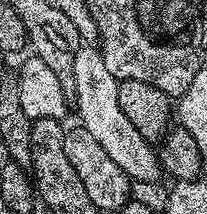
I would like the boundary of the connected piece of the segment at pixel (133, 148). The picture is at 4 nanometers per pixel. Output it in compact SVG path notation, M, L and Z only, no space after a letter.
M82 44L77 49L75 52L75 92L72 97L77 101L77 114L81 117L78 118L79 125L87 132L91 132L91 136L95 136L95 141L103 147L103 152L107 152L107 156L111 156L111 160L115 160L115 164L119 164L119 168L123 168L123 172L130 180L133 182L156 182L163 174L158 151L155 149L154 143L148 142L143 136L139 136L138 130L131 125L131 120L127 120L123 108L119 108L117 83L118 80L115 76L111 76L97 46Z

